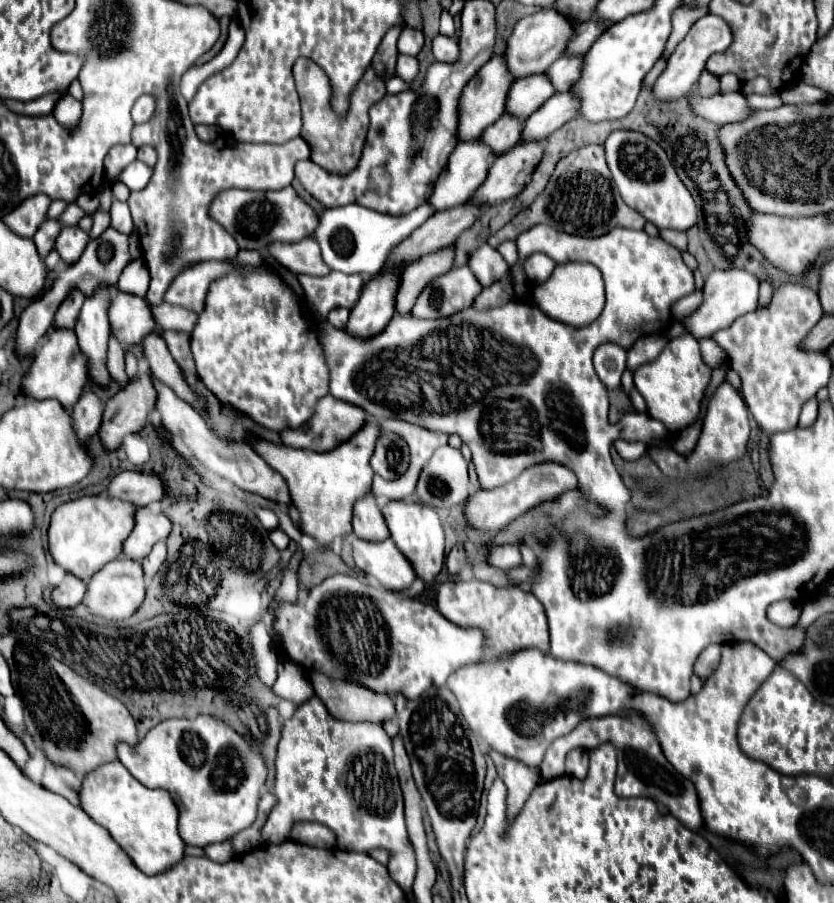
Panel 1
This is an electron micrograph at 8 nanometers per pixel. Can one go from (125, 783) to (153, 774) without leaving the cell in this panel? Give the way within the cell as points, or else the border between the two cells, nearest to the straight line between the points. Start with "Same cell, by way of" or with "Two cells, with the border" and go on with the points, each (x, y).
Two cells, with the border (118, 759), (128, 769), (128, 772), (136, 777), (138, 782), (141, 782), (148, 788), (163, 788), (172, 795), (174, 802), (178, 805), (179, 823)

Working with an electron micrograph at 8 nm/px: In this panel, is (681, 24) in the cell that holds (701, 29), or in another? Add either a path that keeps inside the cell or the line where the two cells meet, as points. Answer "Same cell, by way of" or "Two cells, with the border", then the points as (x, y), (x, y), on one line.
Two cells, with the border (667, 59), (674, 53), (676, 46), (686, 37), (692, 24), (709, 13)

